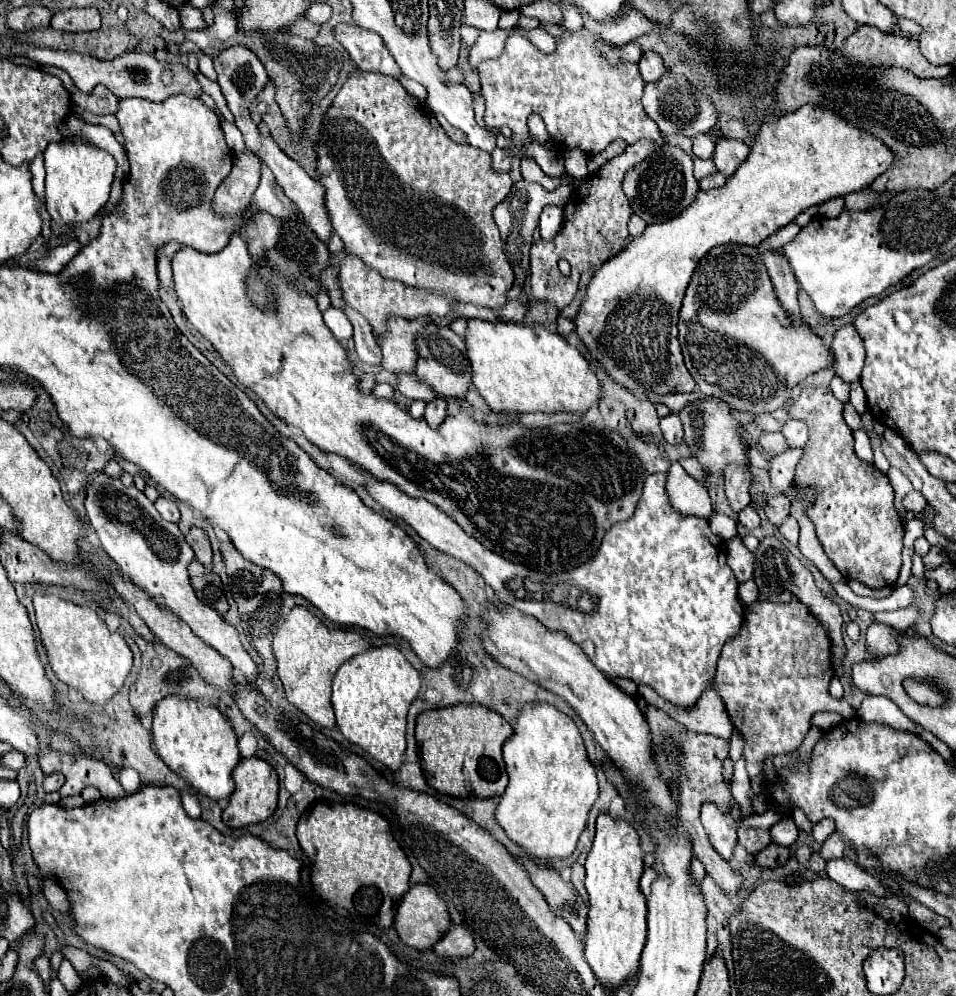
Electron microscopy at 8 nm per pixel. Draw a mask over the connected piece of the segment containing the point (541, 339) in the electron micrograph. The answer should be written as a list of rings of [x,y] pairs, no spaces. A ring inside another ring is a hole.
[[[467,319],[465,347],[473,371],[473,385],[495,413],[587,413],[587,409],[601,399],[601,385],[593,365],[577,347],[569,345],[561,335],[551,333],[543,323],[525,325]]]

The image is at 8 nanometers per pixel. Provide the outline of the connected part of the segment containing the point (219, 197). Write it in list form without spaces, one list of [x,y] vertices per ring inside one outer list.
[[[251,151],[235,155],[233,171],[215,191],[213,209],[221,215],[233,215],[243,211],[259,185],[261,165],[261,159]]]

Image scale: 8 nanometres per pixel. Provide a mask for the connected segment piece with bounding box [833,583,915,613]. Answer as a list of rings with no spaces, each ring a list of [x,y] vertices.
[[[845,583],[845,585],[833,585],[837,595],[841,595],[847,603],[851,603],[853,607],[857,609],[865,609],[865,611],[871,611],[871,613],[879,613],[879,611],[897,611],[897,609],[903,609],[903,607],[909,607],[915,599],[915,593],[903,585],[903,587],[897,587],[889,597],[885,599],[871,599],[871,597],[863,597],[863,595],[855,595],[851,591],[851,587]]]

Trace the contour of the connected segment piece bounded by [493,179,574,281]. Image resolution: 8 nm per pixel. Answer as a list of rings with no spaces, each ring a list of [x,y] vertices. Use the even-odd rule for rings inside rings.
[[[521,179],[511,187],[511,193],[493,209],[493,217],[497,219],[497,227],[499,227],[501,239],[503,239],[503,251],[513,265],[517,281],[525,281],[529,275],[529,249],[533,243],[533,231],[539,225],[539,215],[541,215],[543,207],[545,205],[556,205],[563,208],[573,194],[573,186],[572,189],[568,187],[571,185],[561,186],[553,192],[549,192],[537,183],[529,183],[529,181]]]

